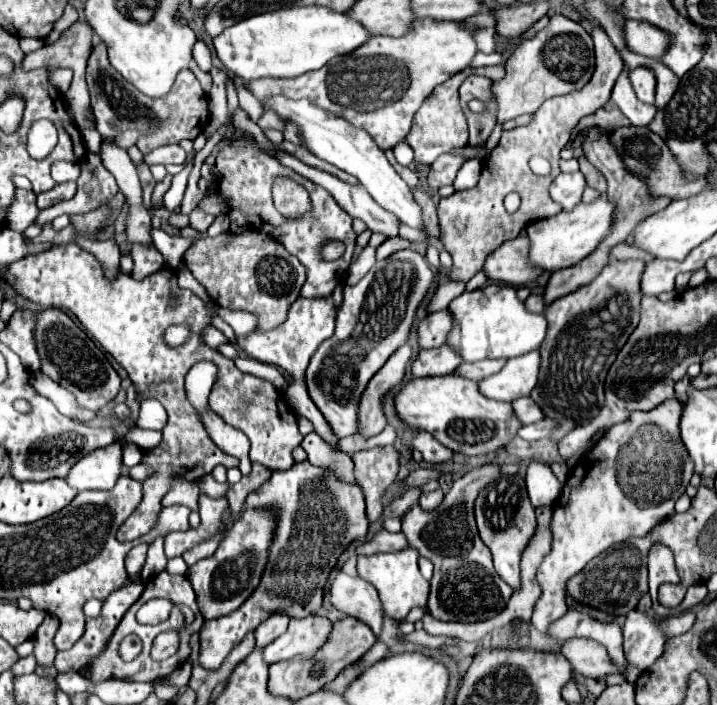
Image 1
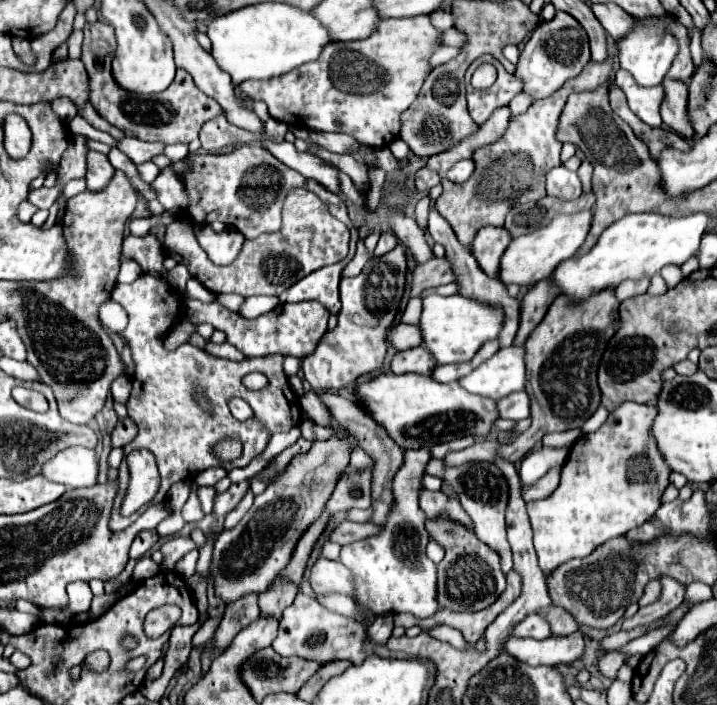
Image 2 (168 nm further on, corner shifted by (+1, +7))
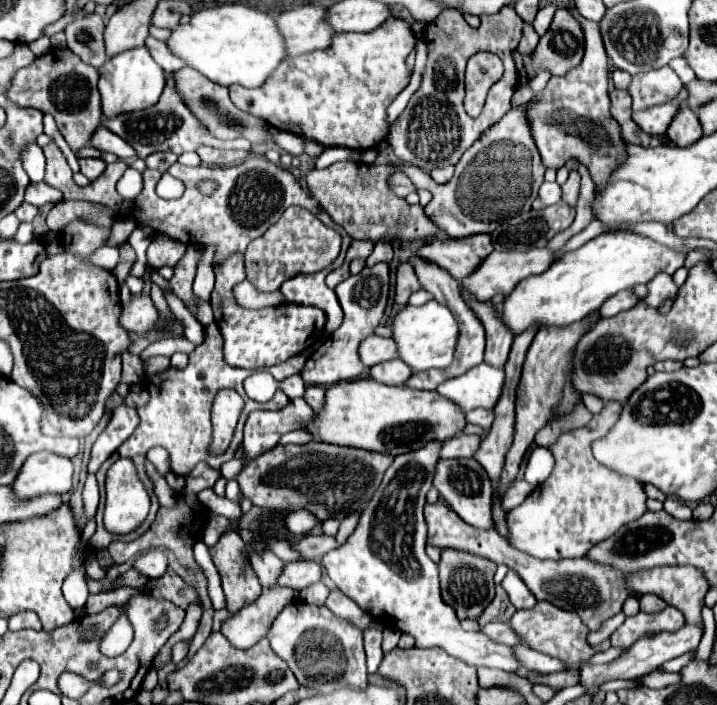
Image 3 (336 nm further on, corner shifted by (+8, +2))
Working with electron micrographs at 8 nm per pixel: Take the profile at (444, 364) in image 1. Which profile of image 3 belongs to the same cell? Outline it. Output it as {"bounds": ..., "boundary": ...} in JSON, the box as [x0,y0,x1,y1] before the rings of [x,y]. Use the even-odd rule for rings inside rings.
{"bounds":[369,358,413,386],"boundary":[[[395,358],[395,360],[389,360],[389,362],[383,362],[383,364],[377,364],[369,370],[369,378],[381,382],[381,384],[391,384],[391,386],[401,386],[413,372],[409,370],[409,366]]]}

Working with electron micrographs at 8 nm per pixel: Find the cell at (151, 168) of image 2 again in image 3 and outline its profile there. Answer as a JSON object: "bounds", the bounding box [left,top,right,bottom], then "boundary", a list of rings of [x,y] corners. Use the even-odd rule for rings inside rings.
{"bounds":[117,168,143,200],"boundary":[[[127,168],[125,174],[121,176],[121,180],[117,182],[117,192],[121,194],[121,198],[125,200],[133,200],[143,188],[143,178],[141,178],[141,172],[137,170],[131,170]]]}

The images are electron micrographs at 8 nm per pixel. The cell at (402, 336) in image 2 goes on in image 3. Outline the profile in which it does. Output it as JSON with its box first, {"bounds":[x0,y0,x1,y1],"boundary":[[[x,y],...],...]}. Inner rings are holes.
{"bounds":[359,334,397,368],"boundary":[[[369,334],[359,344],[359,358],[363,360],[365,368],[393,360],[395,356],[397,356],[397,346],[395,346],[393,338],[381,338],[377,334]]]}

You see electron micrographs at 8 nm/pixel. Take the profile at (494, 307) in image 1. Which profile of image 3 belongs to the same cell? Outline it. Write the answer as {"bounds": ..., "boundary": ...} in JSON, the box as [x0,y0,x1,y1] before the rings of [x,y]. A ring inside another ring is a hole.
{"bounds":[393,300,459,372],"boundary":[[[429,300],[423,306],[405,306],[393,318],[393,340],[397,342],[399,358],[413,372],[449,366],[455,354],[457,334],[459,334],[459,328],[453,314],[435,300]]]}

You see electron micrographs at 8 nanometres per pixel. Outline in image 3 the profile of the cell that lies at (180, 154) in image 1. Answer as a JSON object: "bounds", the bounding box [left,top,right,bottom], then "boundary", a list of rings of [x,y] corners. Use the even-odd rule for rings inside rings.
{"bounds":[89,126,135,160],"boundary":[[[97,126],[95,134],[91,136],[89,142],[93,148],[101,150],[101,152],[113,152],[115,156],[119,156],[121,160],[129,160],[135,156],[135,150],[117,134],[113,134],[111,130],[107,130],[105,126]]]}

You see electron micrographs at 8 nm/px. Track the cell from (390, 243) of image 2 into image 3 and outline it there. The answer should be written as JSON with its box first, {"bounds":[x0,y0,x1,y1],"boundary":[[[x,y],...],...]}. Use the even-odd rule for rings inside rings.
{"bounds":[367,242,393,266],"boundary":[[[377,242],[375,248],[373,248],[373,252],[371,252],[371,256],[367,258],[367,266],[373,266],[373,264],[377,264],[377,262],[387,262],[387,264],[389,264],[391,258],[393,258],[393,248],[391,248],[391,244]]]}

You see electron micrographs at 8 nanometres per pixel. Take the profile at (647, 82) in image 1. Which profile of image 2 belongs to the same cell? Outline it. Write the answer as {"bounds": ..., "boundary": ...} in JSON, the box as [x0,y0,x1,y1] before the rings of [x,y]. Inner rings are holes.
{"bounds":[618,19,678,87],"boundary":[[[634,19],[634,21],[636,21],[634,31],[628,37],[624,37],[622,41],[618,41],[620,43],[618,45],[618,49],[620,49],[620,55],[618,55],[620,67],[626,69],[634,77],[634,81],[638,81],[638,85],[642,85],[642,87],[660,85],[664,75],[668,73],[676,53],[678,53],[678,43],[672,35],[664,35],[664,33],[656,31],[654,25],[646,25],[640,19]]]}

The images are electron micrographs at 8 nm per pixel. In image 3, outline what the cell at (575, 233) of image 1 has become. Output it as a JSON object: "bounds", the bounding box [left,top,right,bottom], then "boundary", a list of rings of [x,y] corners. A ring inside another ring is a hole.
{"bounds":[459,248,553,302],"boundary":[[[533,248],[533,250],[527,250],[527,252],[517,252],[517,250],[497,252],[497,250],[493,250],[475,268],[475,274],[469,274],[469,278],[465,278],[463,282],[459,282],[459,286],[461,286],[461,290],[465,294],[471,294],[473,298],[479,298],[479,302],[489,302],[495,294],[507,296],[519,280],[523,280],[527,276],[533,276],[533,274],[541,274],[551,264],[553,264],[553,254],[547,248]]]}

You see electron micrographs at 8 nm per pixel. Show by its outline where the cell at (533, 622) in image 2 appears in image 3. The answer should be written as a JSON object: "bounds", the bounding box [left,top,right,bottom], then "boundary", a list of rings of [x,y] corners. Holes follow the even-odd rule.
{"bounds":[481,622,523,646],"boundary":[[[491,622],[487,626],[483,626],[481,630],[487,638],[493,638],[493,642],[499,642],[499,644],[505,644],[505,646],[515,646],[515,644],[521,644],[523,640],[511,630],[511,626],[507,622]]]}

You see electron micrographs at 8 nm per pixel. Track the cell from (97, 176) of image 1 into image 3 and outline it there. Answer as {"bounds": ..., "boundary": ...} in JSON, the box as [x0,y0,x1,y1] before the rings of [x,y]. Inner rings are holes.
{"bounds":[79,158,107,180],"boundary":[[[83,158],[83,160],[79,160],[79,164],[81,164],[81,172],[83,172],[89,180],[99,178],[101,172],[105,170],[105,166],[107,166],[101,158]]]}

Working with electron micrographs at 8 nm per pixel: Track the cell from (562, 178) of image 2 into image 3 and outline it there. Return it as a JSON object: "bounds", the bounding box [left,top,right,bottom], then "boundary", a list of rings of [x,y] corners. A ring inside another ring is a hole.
{"bounds":[533,182,561,210],"boundary":[[[543,182],[539,188],[539,196],[533,202],[535,210],[543,210],[543,206],[557,204],[561,200],[561,186],[557,182]]]}

